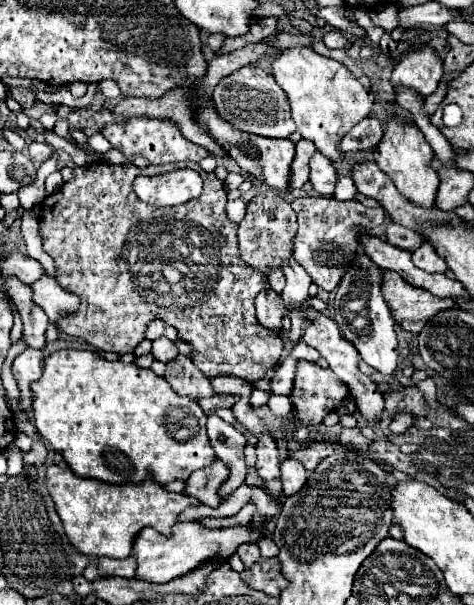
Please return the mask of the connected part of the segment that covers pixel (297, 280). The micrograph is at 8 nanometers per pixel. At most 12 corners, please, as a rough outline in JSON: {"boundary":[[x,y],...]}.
{"boundary":[[295,260],[285,266],[285,308],[305,304],[309,274]]}

